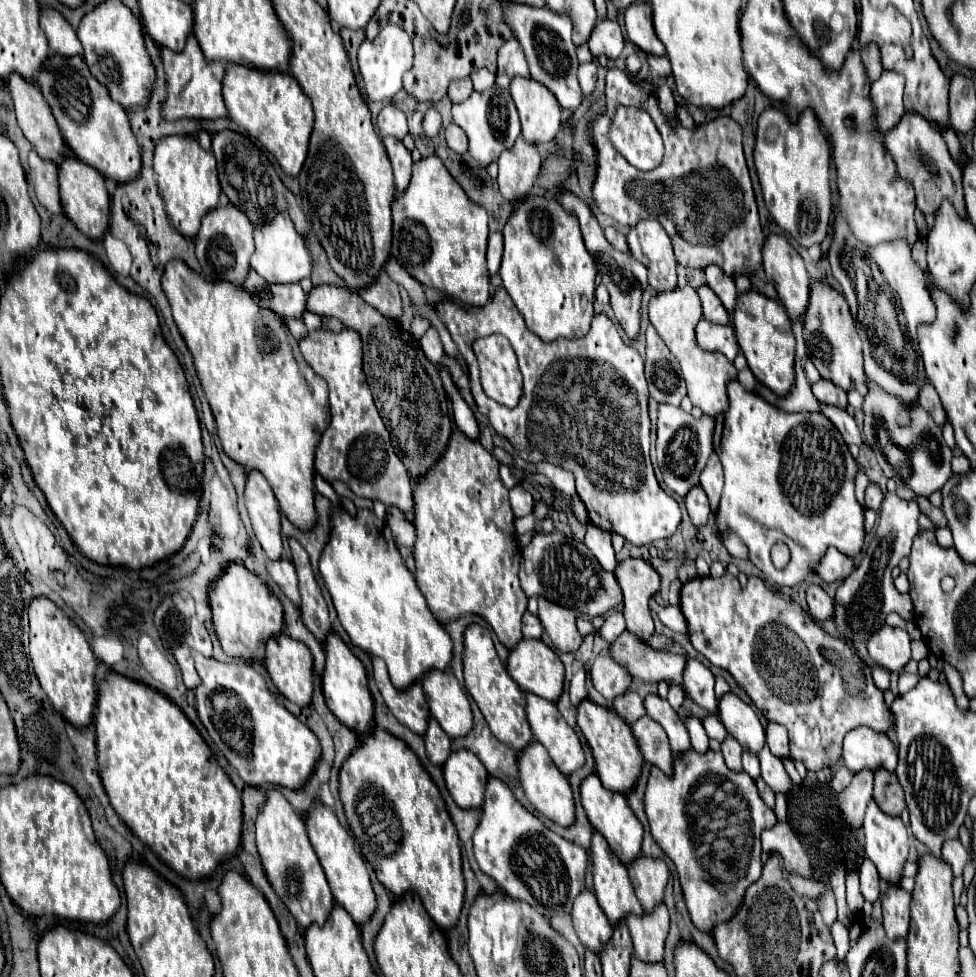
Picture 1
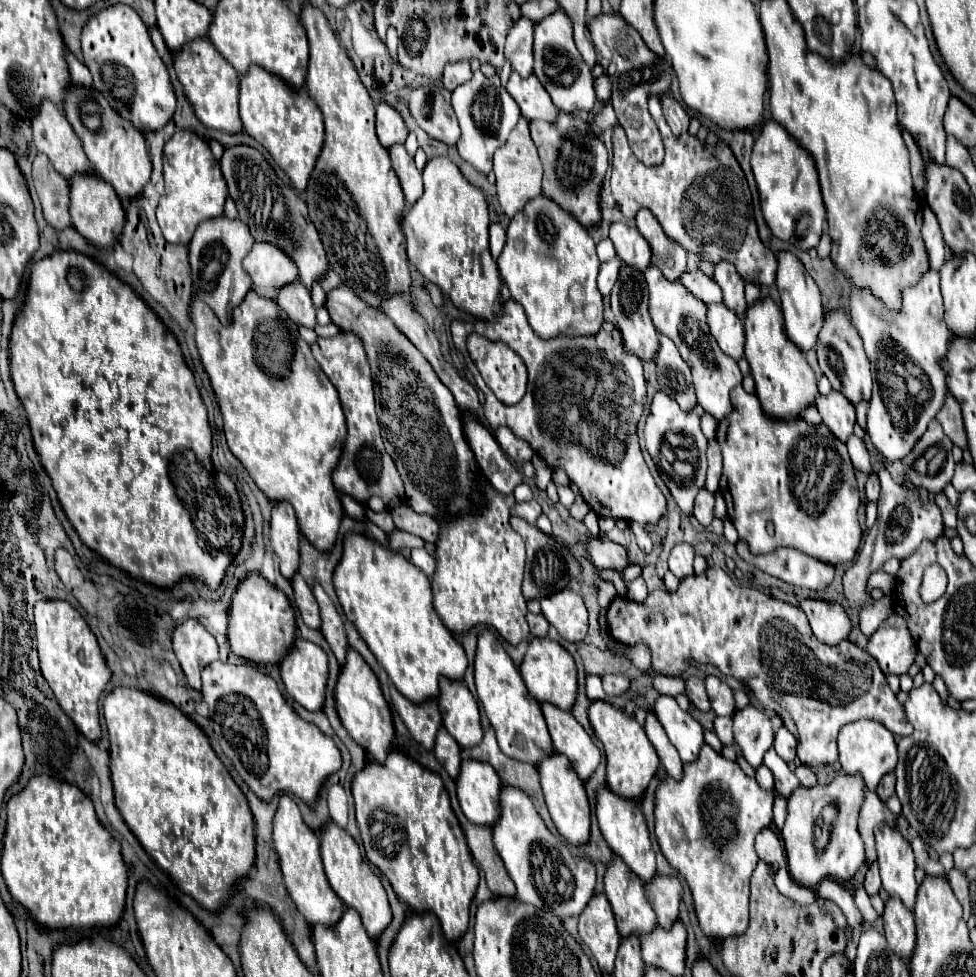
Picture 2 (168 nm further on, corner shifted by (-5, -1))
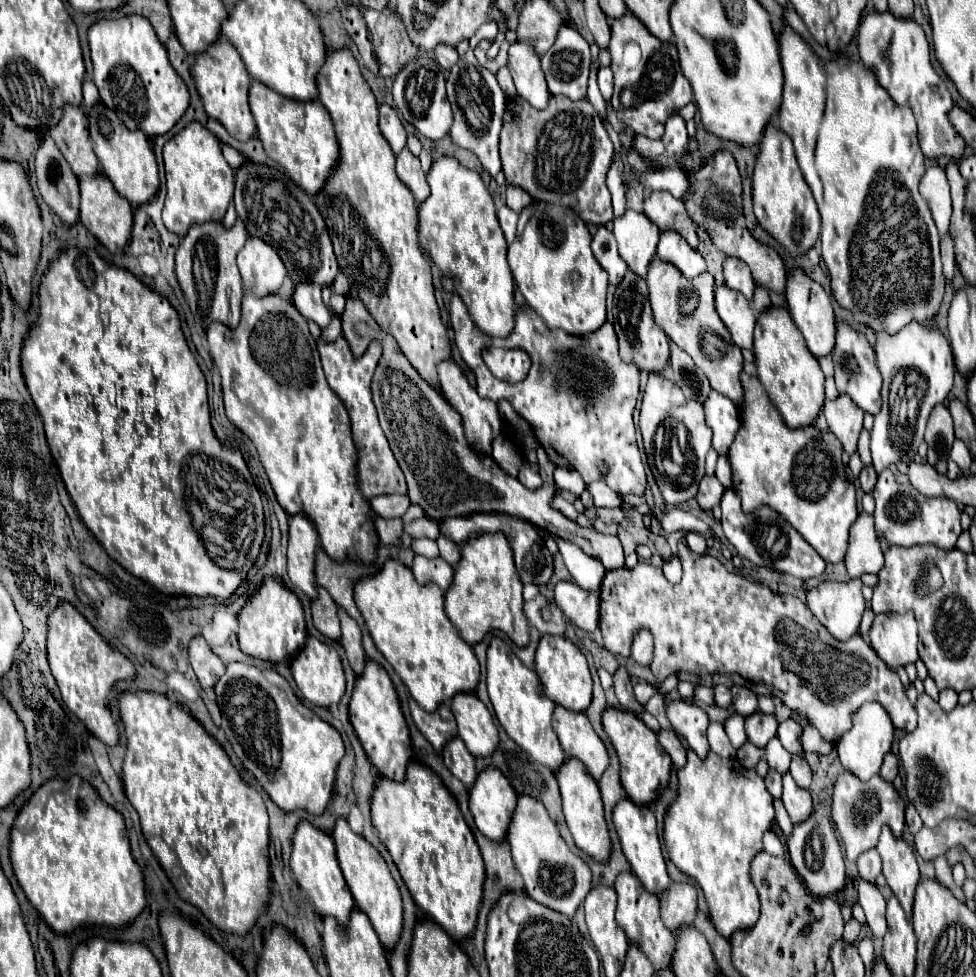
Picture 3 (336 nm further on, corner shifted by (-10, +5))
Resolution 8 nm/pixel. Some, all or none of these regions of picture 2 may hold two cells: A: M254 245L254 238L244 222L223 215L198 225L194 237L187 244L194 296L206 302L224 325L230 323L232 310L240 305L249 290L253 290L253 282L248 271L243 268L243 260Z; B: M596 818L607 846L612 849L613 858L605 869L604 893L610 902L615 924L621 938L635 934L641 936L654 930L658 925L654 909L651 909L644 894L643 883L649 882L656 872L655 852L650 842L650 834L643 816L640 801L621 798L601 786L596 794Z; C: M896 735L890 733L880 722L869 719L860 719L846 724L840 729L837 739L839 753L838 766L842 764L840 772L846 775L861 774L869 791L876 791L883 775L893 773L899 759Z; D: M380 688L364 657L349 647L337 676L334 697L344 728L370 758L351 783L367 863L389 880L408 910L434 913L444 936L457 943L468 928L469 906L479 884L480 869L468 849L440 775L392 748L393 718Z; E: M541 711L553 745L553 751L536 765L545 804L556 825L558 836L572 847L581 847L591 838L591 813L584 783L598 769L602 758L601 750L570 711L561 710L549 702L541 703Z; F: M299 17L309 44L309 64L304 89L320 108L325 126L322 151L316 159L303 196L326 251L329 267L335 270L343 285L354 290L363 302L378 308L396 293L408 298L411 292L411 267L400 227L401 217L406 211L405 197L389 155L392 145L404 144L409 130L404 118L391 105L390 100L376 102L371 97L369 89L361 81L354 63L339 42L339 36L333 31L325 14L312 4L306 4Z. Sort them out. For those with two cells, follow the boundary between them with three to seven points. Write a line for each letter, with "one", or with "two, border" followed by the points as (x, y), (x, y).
A: one
B: two, border (613, 855), (619, 855), (643, 882)
C: one
D: two, border (391, 747), (382, 762), (370, 759)
E: two, border (553, 751), (561, 753), (566, 758), (577, 777), (583, 783)
F: two, border (376, 102), (374, 105), (375, 134), (378, 140), (388, 149)

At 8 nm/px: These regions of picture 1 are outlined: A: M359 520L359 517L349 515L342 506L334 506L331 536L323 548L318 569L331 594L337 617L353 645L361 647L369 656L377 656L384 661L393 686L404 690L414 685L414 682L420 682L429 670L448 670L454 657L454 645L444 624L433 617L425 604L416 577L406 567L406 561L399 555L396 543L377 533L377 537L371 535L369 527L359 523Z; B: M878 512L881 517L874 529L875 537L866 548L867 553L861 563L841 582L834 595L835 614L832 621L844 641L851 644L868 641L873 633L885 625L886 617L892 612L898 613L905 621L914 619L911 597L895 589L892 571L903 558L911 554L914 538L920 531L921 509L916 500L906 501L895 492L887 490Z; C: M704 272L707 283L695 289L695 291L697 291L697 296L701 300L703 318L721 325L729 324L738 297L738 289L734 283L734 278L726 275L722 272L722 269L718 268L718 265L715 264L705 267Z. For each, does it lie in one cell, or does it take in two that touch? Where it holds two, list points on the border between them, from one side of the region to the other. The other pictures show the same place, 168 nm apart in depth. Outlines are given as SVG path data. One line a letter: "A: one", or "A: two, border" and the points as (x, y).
A: one
B: one
C: two, border (706, 283), (720, 303), (731, 314)

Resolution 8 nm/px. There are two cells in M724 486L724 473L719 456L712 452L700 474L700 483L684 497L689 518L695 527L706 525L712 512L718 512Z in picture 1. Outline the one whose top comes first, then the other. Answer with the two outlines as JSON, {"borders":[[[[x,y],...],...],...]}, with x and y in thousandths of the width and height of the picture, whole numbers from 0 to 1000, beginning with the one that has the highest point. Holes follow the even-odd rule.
{"borders":[[[[730,463],[717,485],[716,496],[724,506],[730,524],[736,524],[742,497],[742,484],[737,467]]],[[[717,496],[707,501],[707,505],[701,509],[702,519],[706,525],[706,530],[712,539],[718,539],[723,537],[726,528],[730,526],[727,515],[724,510],[724,506]]]]}

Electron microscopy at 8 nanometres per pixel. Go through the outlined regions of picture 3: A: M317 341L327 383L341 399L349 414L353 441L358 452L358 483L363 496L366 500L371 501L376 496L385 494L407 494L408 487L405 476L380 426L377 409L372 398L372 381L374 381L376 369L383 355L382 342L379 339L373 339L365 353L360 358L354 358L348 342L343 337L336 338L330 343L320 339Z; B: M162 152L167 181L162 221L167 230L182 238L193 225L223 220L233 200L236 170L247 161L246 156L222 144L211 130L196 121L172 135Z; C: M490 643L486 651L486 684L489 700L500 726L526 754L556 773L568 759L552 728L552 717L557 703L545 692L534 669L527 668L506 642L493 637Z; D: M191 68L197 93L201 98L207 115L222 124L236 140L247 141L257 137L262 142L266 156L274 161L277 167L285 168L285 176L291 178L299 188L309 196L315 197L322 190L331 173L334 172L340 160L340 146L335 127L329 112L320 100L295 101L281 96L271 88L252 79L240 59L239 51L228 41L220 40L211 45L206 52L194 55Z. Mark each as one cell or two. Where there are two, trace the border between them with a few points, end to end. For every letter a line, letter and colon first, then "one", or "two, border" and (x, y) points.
A: one
B: two, border (222, 144), (221, 152), (224, 160), (235, 171)
C: one
D: two, border (254, 80), (249, 86), (248, 103), (256, 125), (256, 136)

